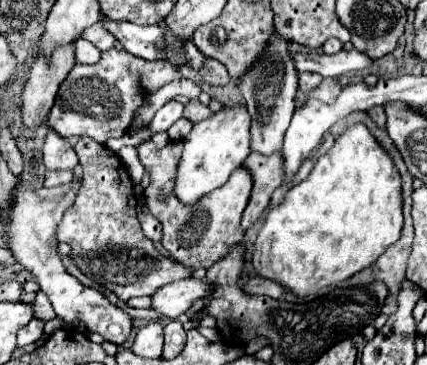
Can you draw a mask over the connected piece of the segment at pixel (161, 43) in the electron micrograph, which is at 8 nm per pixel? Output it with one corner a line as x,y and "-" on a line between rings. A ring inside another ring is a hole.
103,18
101,24
123,44
123,48
143,60
167,60
165,34
161,26
139,26
131,22
111,22

